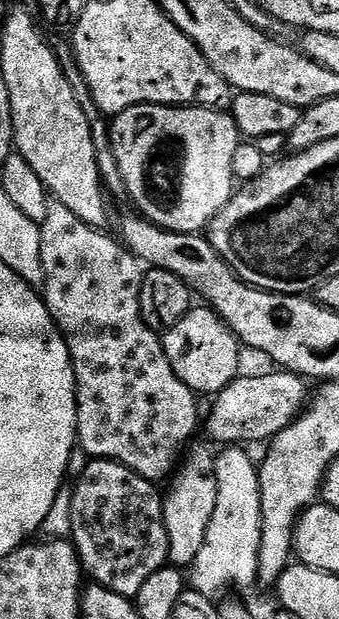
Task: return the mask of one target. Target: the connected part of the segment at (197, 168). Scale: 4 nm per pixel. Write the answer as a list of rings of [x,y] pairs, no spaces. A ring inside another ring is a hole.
[[[135,106],[126,108],[126,112],[115,115],[111,119],[110,129],[112,131],[112,151],[118,160],[118,168],[122,168],[122,180],[126,180],[131,205],[136,205],[140,209],[137,211],[143,217],[162,230],[169,230],[175,234],[198,234],[207,231],[211,222],[222,212],[222,208],[226,208],[226,204],[232,199],[234,193],[232,177],[234,152],[241,144],[242,135],[240,129],[236,127],[236,121],[232,119],[231,113],[223,110],[207,110],[205,106]]]

